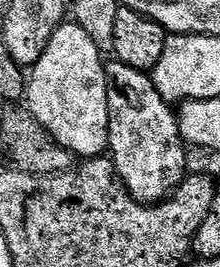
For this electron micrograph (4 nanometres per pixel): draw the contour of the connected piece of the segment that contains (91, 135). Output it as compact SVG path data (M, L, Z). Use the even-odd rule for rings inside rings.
M66 21L58 27L51 37L47 49L43 49L43 57L27 75L27 109L78 160L96 159L109 151L109 109L108 109L108 77L106 60L96 47L95 42L83 28L74 21Z

